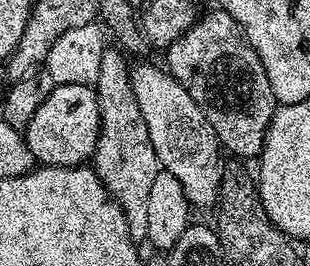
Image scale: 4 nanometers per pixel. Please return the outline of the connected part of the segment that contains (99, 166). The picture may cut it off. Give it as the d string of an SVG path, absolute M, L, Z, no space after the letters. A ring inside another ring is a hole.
M118 49L115 50L105 50L100 75L93 85L99 103L99 140L93 155L93 169L121 212L125 212L132 238L143 240L149 228L149 191L161 167L157 152L153 152L153 140L149 140L149 128L145 128L145 116L141 116L137 96L133 94L129 62L122 58L124 55Z

